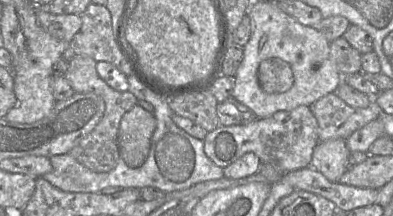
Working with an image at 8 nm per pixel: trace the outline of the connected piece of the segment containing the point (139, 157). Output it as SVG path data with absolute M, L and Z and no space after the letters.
M139 104L122 116L118 132L119 155L129 167L139 168L147 160L156 125L155 116Z

